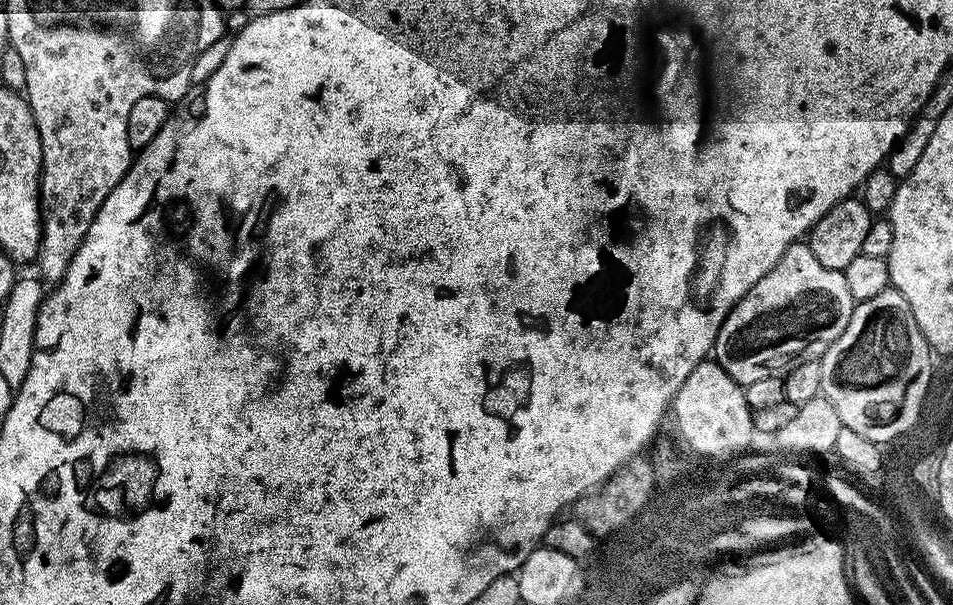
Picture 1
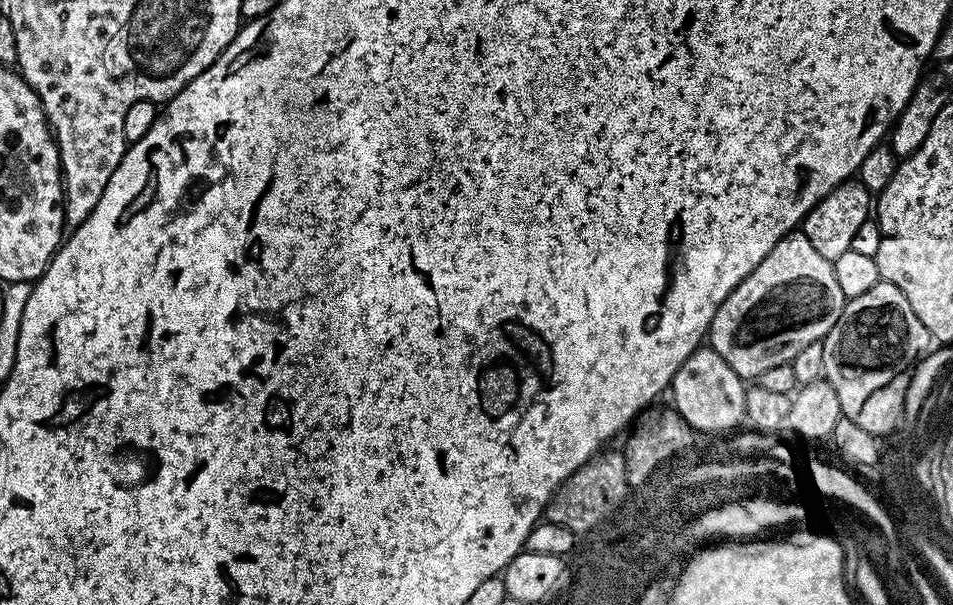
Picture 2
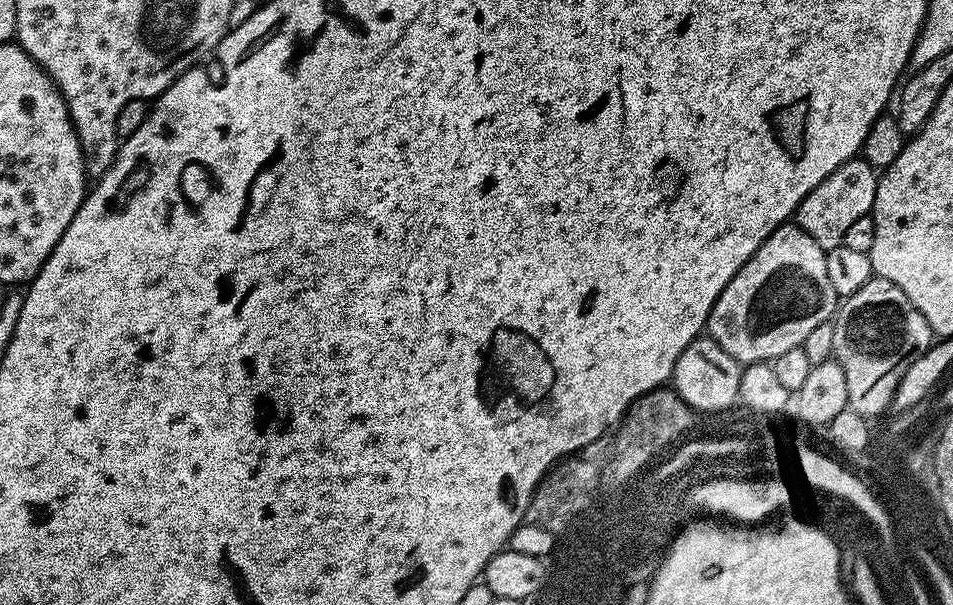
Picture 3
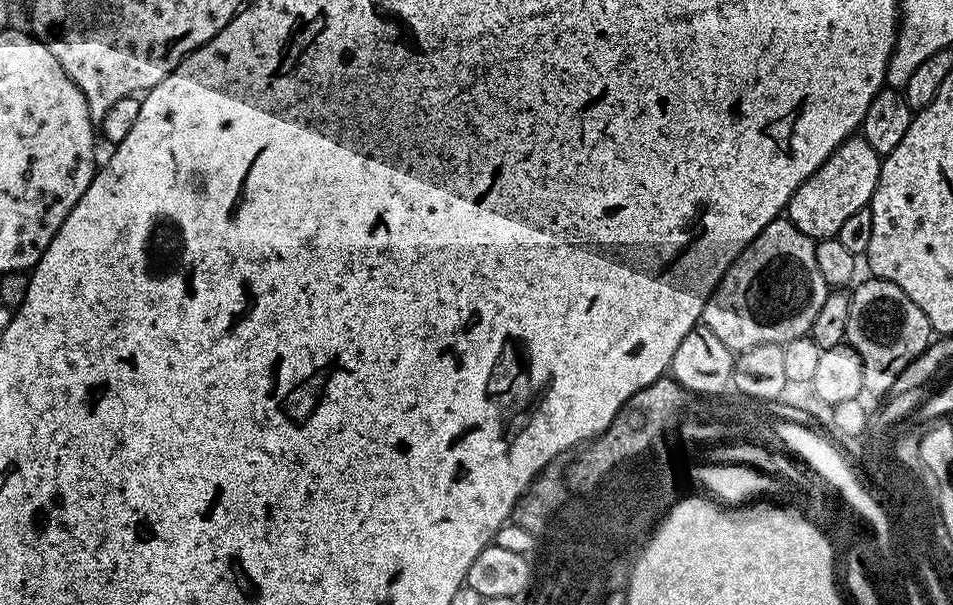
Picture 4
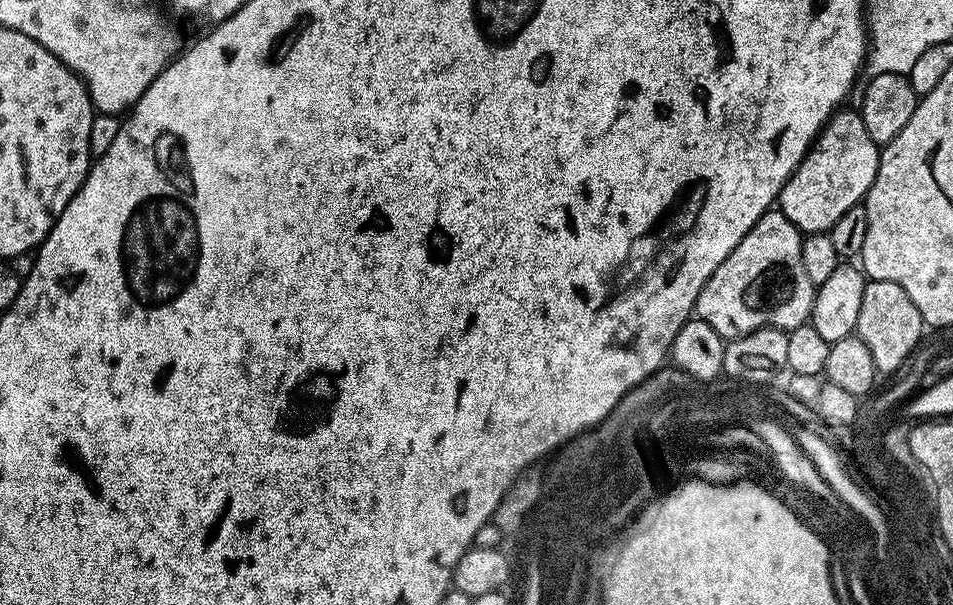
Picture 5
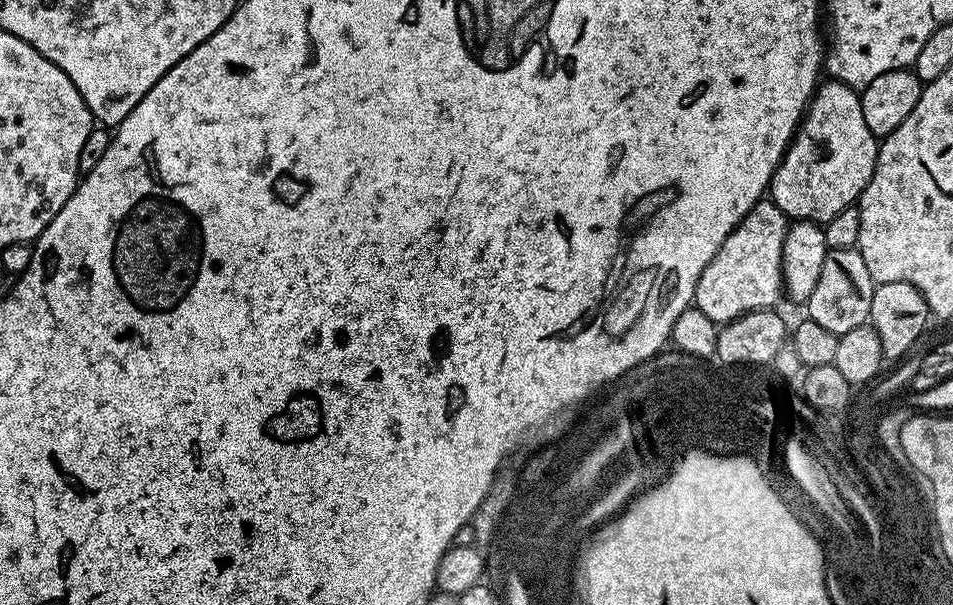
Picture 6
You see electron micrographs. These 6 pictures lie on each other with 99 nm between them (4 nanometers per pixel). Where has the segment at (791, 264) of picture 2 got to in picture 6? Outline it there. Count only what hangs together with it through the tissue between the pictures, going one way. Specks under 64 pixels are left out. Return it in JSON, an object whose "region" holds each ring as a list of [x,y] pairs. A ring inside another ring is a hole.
{"region":[[[761,198],[734,226],[734,230],[718,246],[718,254],[710,258],[706,270],[698,278],[694,306],[718,326],[723,326],[752,311],[775,309],[785,295],[782,271],[782,246],[786,242],[789,217],[778,210],[771,198]]]}

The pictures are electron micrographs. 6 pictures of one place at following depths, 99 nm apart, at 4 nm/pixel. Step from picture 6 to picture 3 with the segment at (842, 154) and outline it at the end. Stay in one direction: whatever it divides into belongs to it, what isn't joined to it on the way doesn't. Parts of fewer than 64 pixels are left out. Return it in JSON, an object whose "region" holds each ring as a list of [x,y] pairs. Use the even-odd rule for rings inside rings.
{"region":[[[862,158],[846,161],[838,166],[838,170],[834,170],[834,174],[830,174],[830,178],[818,182],[818,186],[814,186],[814,190],[810,190],[806,198],[802,198],[802,202],[796,207],[795,223],[825,250],[841,247],[850,225],[856,219],[871,213],[877,179],[877,169],[871,168]]]}

